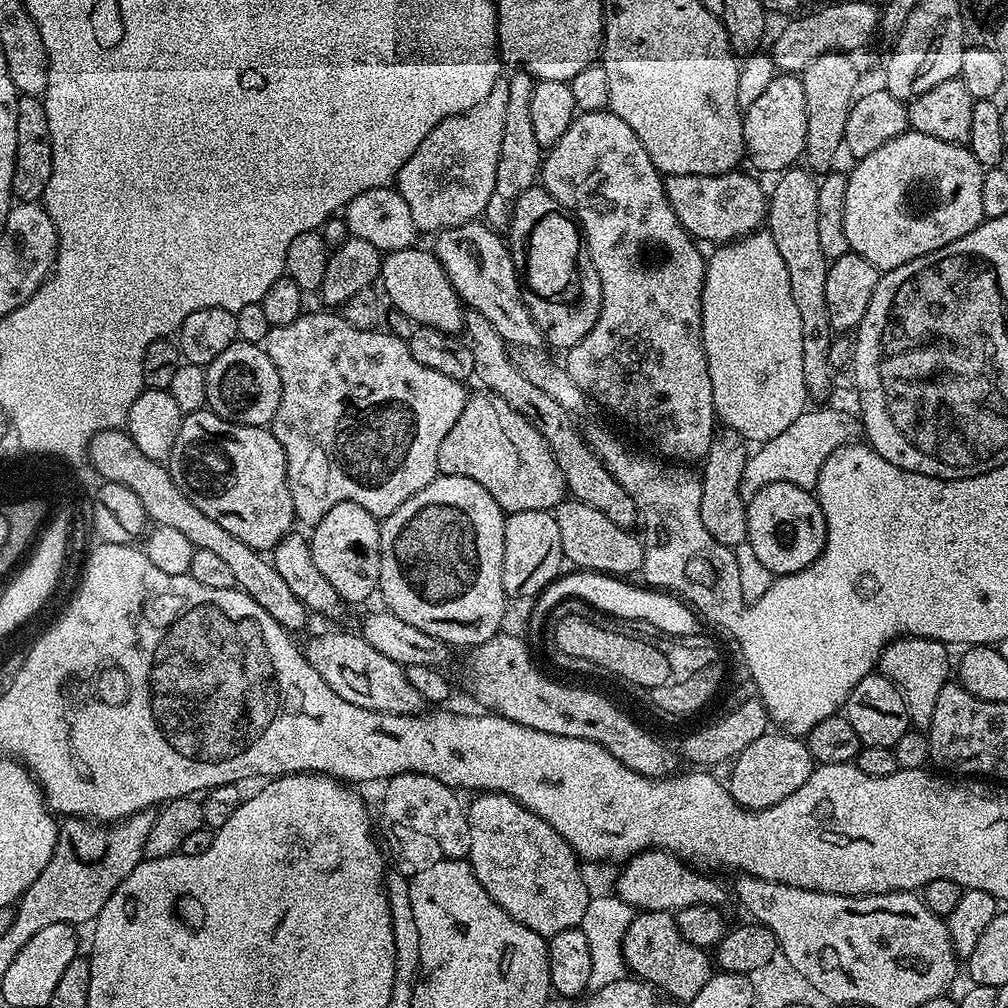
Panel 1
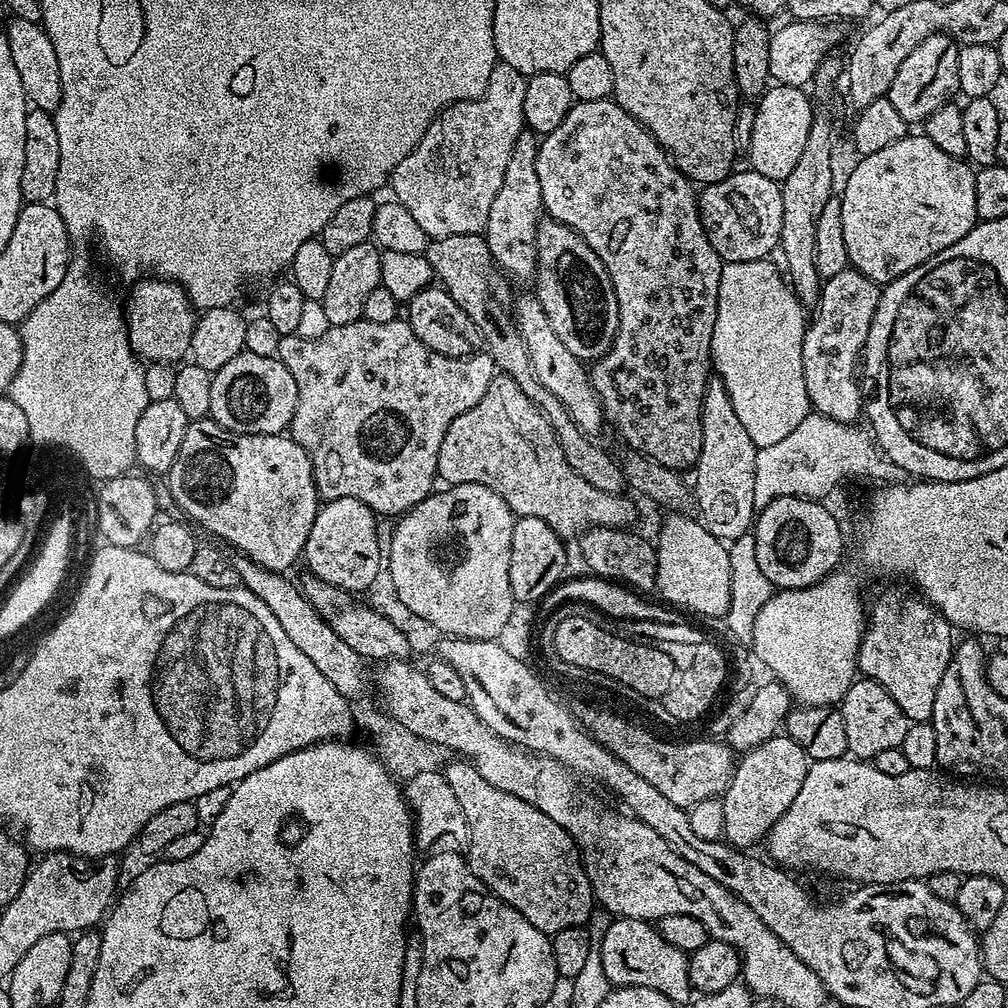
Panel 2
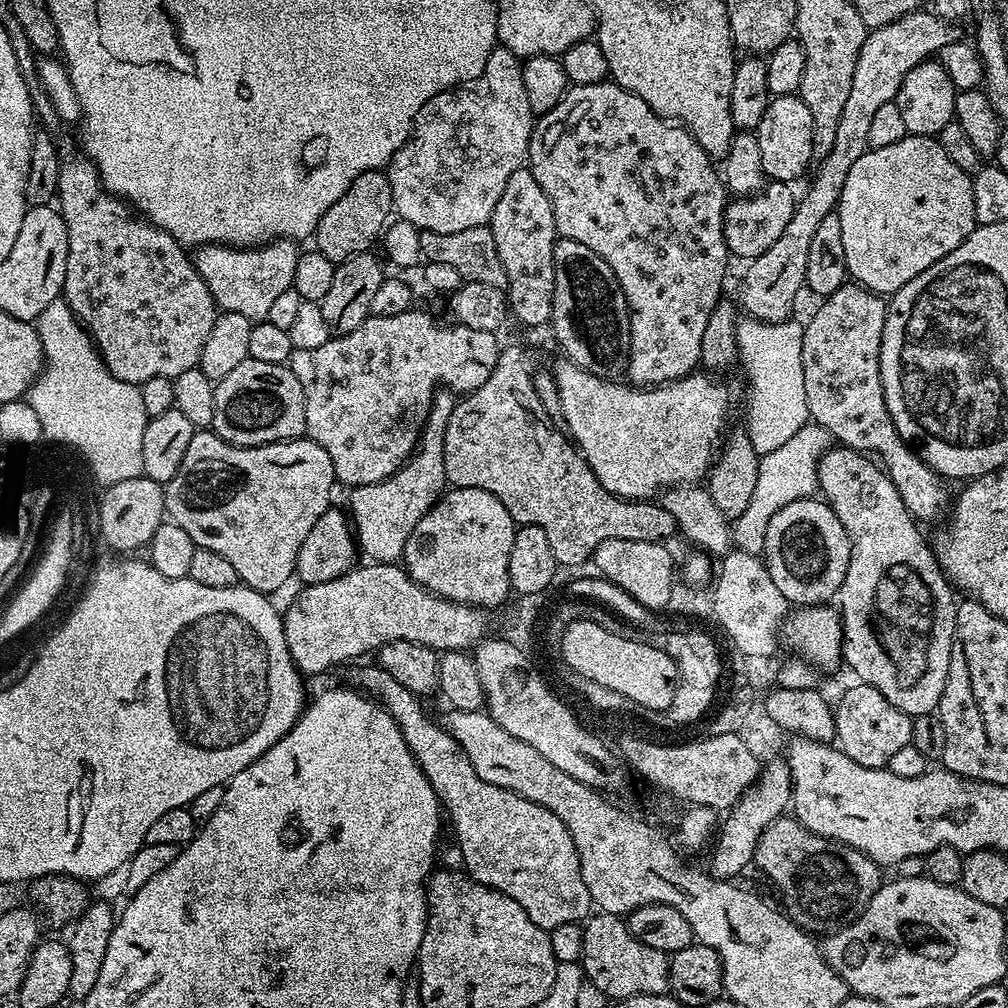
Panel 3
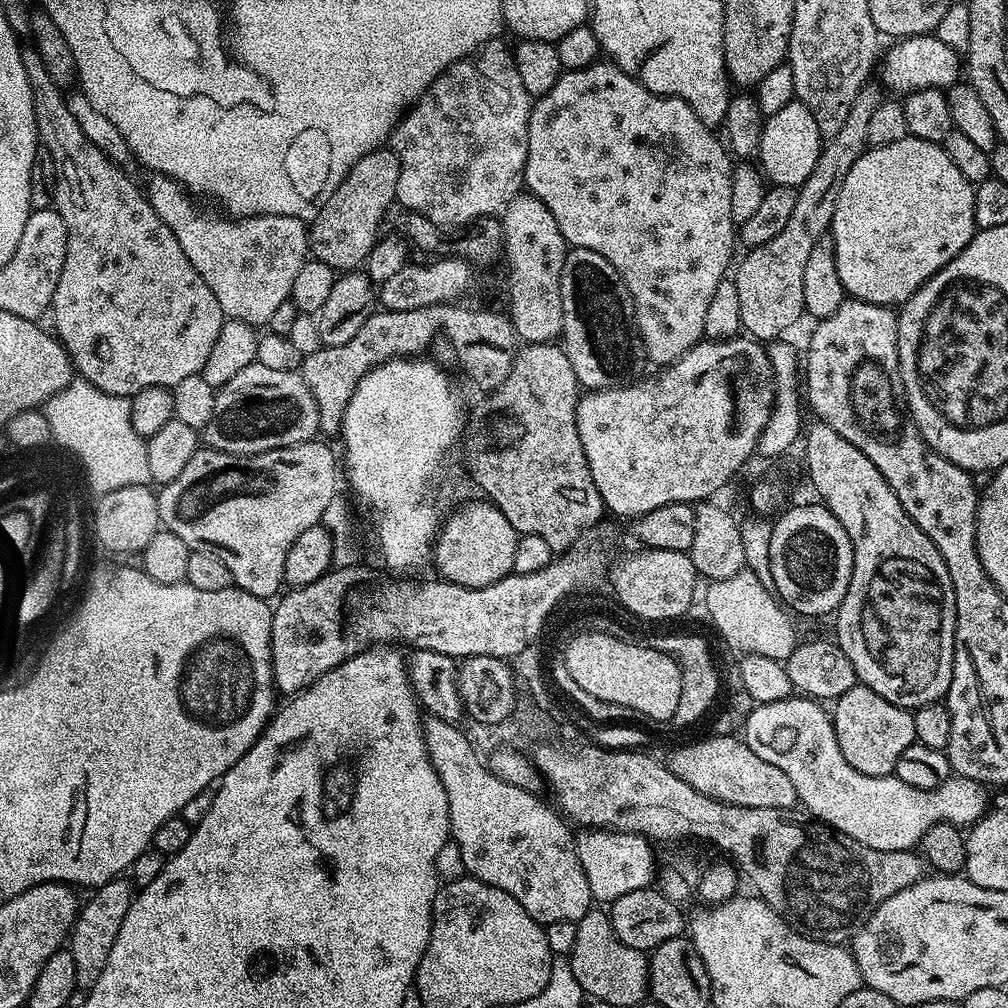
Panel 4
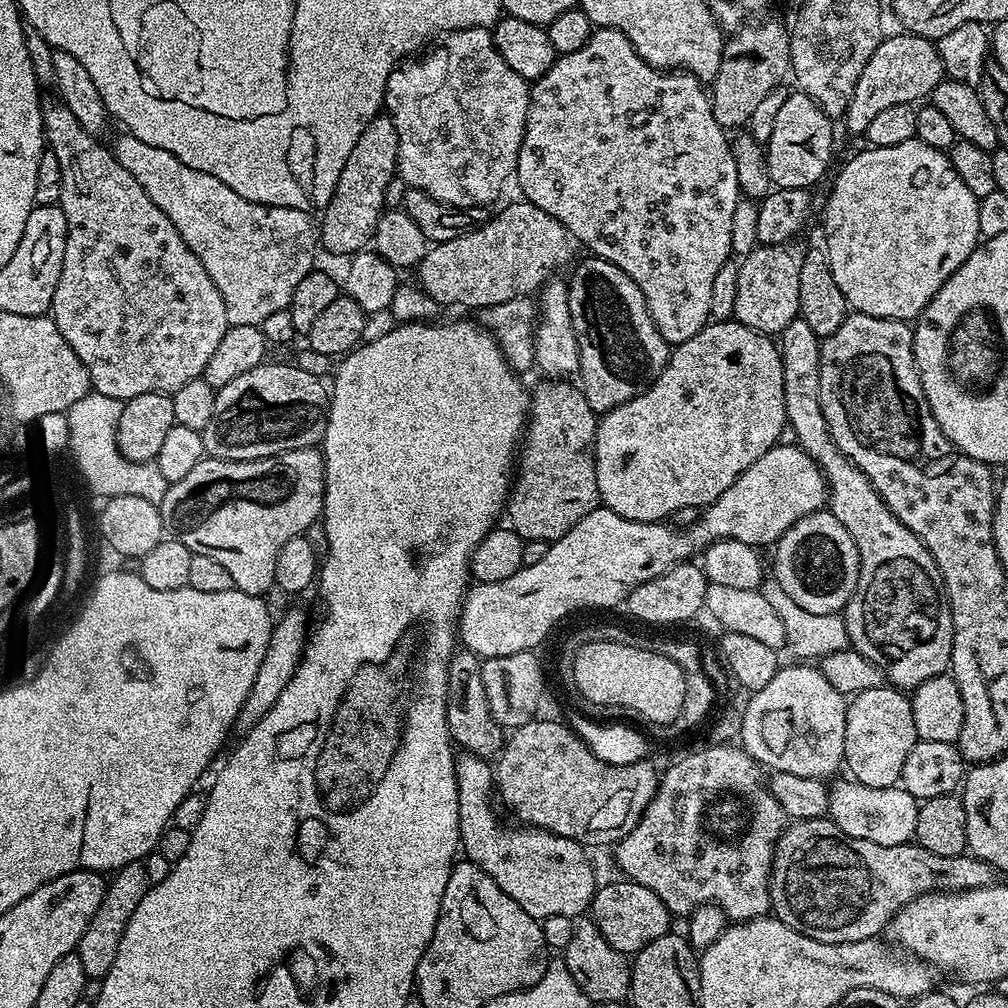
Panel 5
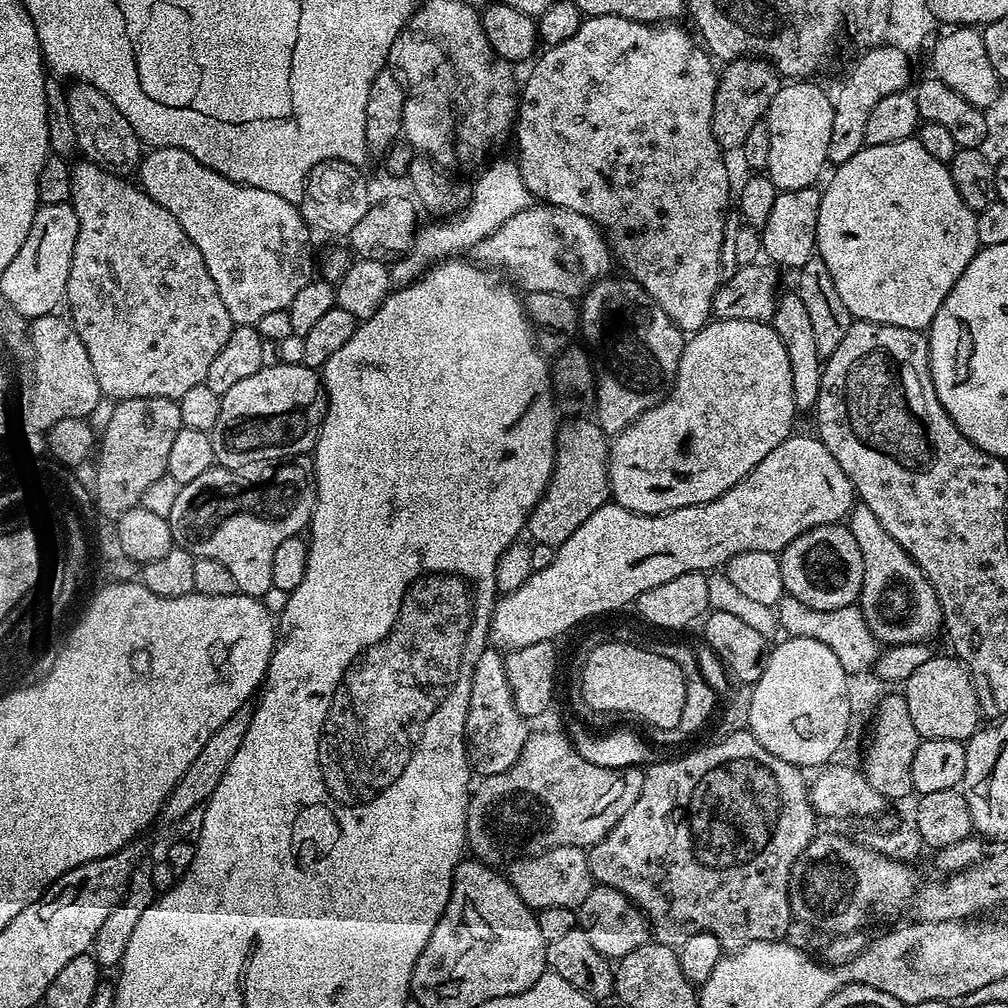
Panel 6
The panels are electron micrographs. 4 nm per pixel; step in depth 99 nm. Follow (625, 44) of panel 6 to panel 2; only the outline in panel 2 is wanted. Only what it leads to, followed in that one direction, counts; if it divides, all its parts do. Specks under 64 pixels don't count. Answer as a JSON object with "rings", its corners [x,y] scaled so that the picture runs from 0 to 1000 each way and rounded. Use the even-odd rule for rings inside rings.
{"rings":[[[606,97],[589,101],[577,99],[568,102],[562,117],[558,117],[558,125],[554,125],[554,129],[543,132],[535,140],[532,149],[532,164],[534,165],[534,185],[538,185],[539,209],[547,217],[569,227],[585,244],[585,248],[589,248],[589,252],[593,252],[597,264],[603,269],[603,275],[609,284],[609,292],[613,296],[615,322],[611,328],[611,334],[603,350],[590,358],[585,365],[585,376],[595,395],[595,404],[599,406],[600,418],[611,424],[612,431],[620,437],[618,439],[622,443],[631,445],[649,459],[670,466],[686,465],[696,446],[694,404],[698,398],[698,388],[702,386],[704,346],[710,318],[710,305],[712,304],[712,284],[719,264],[719,259],[714,257],[708,244],[704,244],[702,233],[696,224],[692,190],[688,180],[672,169],[671,164],[664,159],[663,152],[655,146],[654,141]]]}

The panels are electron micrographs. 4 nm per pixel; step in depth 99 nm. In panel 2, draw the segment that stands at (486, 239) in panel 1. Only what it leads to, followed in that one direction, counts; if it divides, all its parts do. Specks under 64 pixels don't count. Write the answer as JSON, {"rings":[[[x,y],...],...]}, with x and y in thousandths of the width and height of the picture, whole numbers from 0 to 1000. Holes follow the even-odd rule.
{"rings":[[[531,292],[513,296],[510,316],[518,339],[522,339],[522,347],[526,351],[530,371],[534,371],[534,379],[538,379],[538,383],[542,383],[542,387],[546,387],[546,391],[550,391],[550,395],[554,395],[554,399],[563,405],[565,415],[569,415],[569,419],[578,429],[591,431],[595,424],[600,424],[601,418],[580,358],[565,351],[565,347],[558,343],[558,335],[550,331],[550,323],[546,323],[546,315],[542,315],[538,300],[534,300]]]}

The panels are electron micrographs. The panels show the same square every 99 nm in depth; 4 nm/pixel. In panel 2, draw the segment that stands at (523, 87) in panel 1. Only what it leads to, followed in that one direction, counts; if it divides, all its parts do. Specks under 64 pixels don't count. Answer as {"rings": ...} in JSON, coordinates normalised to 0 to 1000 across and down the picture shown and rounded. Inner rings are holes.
{"rings":[[[521,129],[512,135],[510,149],[506,149],[506,161],[502,161],[498,185],[486,204],[486,216],[482,216],[478,231],[491,265],[512,278],[527,279],[532,273],[532,228],[536,225],[540,205],[538,185],[534,185],[533,146],[533,132]]]}

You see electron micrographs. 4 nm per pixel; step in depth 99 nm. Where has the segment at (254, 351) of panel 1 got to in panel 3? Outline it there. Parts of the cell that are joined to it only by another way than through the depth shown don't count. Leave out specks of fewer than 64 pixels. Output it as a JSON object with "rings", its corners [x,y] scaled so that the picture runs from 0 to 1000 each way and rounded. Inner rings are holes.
{"rings":[[[244,356],[240,363],[228,367],[224,375],[213,378],[212,415],[209,428],[219,433],[224,438],[235,440],[241,444],[251,444],[261,440],[275,440],[281,437],[296,437],[304,429],[304,403],[300,383],[296,375],[292,375],[289,364],[282,361],[269,361]]]}

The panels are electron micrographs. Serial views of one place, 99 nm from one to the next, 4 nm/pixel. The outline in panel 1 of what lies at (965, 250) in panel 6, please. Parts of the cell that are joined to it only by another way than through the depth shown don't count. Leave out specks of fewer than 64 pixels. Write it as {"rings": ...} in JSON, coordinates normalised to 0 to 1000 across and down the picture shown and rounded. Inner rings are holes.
{"rings":[[[900,130],[879,141],[859,157],[848,160],[846,171],[840,172],[839,236],[841,245],[874,271],[895,264],[912,254],[923,252],[966,228],[976,221],[974,208],[974,177],[977,167],[955,143],[935,141],[914,131]]]}

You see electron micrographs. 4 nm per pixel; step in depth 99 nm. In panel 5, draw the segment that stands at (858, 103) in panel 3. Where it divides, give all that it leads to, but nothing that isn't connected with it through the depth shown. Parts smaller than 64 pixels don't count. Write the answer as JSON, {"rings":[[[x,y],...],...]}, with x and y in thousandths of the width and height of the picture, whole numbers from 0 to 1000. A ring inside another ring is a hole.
{"rings":[[[794,240],[751,244],[743,254],[733,259],[732,292],[728,295],[726,313],[731,321],[738,321],[750,329],[773,331],[794,313],[792,275],[796,273],[799,243]]]}

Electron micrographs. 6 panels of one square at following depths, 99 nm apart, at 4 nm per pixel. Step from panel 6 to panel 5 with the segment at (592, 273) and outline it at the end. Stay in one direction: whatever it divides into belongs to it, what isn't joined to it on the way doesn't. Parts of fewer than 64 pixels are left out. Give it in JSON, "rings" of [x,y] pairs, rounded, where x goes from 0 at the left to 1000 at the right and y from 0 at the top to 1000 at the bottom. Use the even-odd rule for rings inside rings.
{"rings":[[[516,196],[513,199],[513,202],[502,203],[489,218],[482,219],[480,226],[460,230],[449,238],[438,237],[424,247],[415,263],[415,285],[426,298],[437,304],[457,302],[458,305],[469,308],[494,304],[498,300],[506,300],[506,296],[528,294],[549,277],[550,272],[555,271],[552,270],[555,266],[563,267],[568,261],[569,239],[562,224],[558,224],[554,216],[542,212],[542,208],[534,208],[534,204],[530,204],[525,198]]]}

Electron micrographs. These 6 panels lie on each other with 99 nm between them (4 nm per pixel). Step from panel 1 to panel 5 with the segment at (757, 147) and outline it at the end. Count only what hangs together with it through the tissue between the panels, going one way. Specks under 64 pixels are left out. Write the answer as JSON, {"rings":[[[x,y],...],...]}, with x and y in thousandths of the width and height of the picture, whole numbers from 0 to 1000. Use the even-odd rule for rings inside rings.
{"rings":[[[796,90],[782,94],[768,117],[768,129],[760,144],[762,152],[762,176],[770,187],[805,188],[817,175],[825,159],[826,120]]]}

